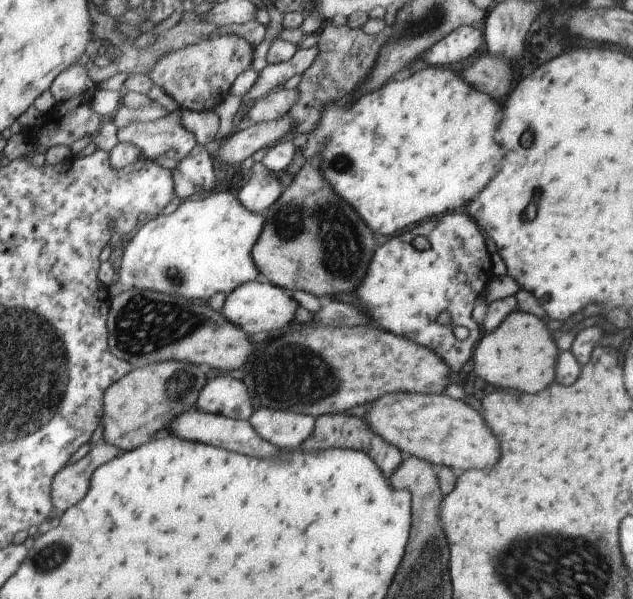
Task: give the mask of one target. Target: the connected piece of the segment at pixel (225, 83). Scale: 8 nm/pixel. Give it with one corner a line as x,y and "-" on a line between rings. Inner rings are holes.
235,34
213,35
195,45
183,49
170,50
155,67
149,71
154,85
161,87
165,93
179,103
178,107
189,111
214,111
230,93
233,81
251,68
254,48

